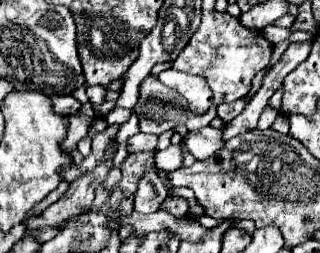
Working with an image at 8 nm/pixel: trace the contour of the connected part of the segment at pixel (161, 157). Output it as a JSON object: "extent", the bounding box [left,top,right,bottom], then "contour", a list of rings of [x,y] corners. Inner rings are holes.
{"extent":[154,145,181,172],"contour":[[[170,145],[164,150],[156,151],[154,162],[159,170],[165,172],[172,172],[181,168],[181,146]]]}

